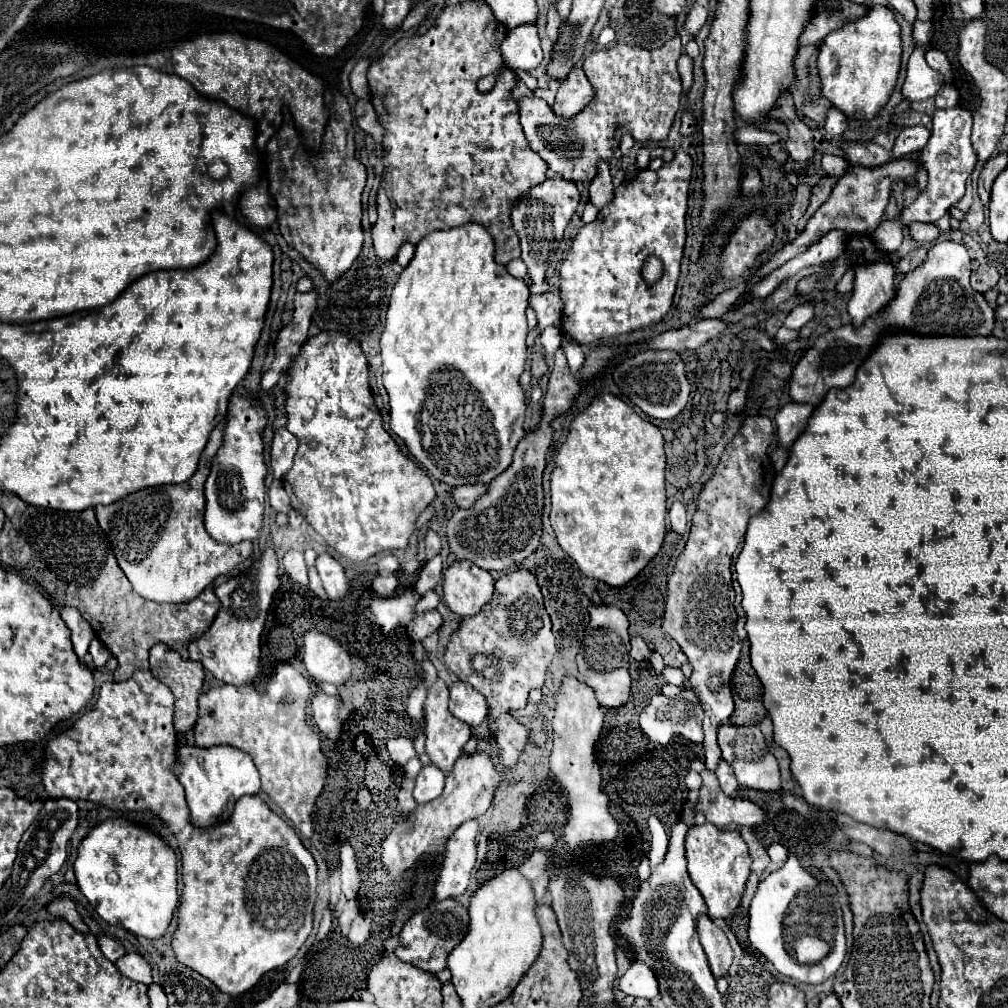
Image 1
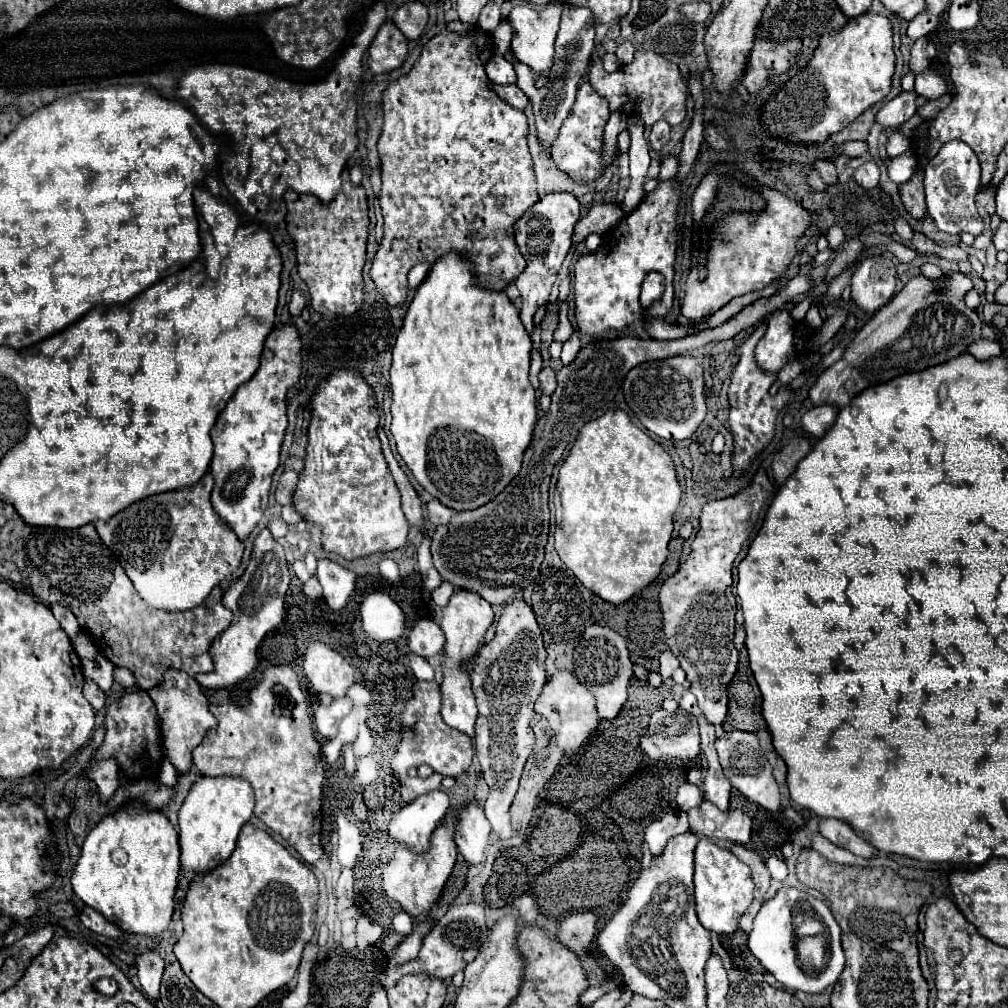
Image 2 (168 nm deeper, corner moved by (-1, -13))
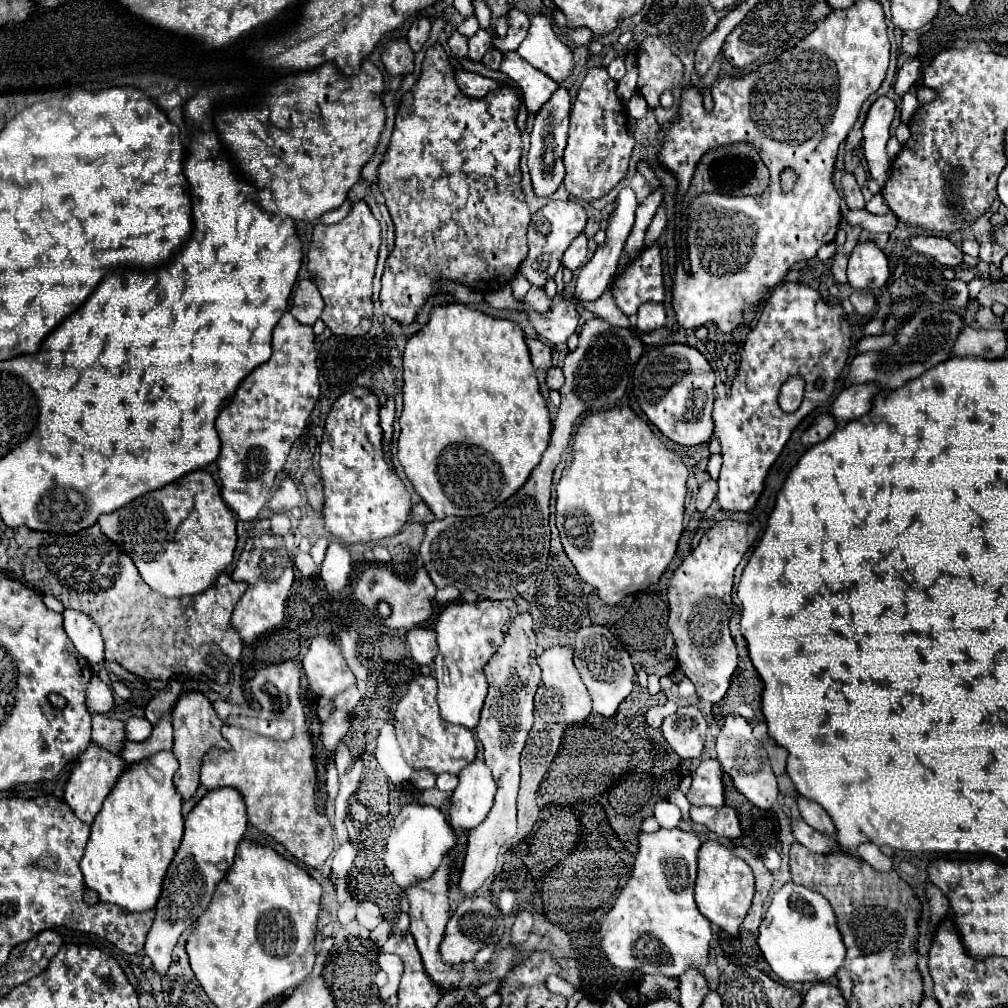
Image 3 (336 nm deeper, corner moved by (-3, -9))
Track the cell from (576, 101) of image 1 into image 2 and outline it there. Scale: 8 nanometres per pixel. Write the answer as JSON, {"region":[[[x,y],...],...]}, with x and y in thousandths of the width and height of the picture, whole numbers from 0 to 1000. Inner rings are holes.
{"region":[[[579,81],[573,87],[573,95],[569,101],[567,111],[563,113],[562,121],[556,127],[554,137],[548,143],[548,159],[554,169],[558,169],[563,177],[575,183],[587,183],[589,179],[597,177],[599,163],[597,163],[597,151],[599,151],[599,125],[605,117],[603,101],[601,97],[595,97],[593,91],[587,87],[585,81]]]}

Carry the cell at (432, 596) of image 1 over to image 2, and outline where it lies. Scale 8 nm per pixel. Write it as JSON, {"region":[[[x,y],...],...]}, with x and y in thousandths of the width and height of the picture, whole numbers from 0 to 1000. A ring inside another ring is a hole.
{"region":[[[438,577],[431,587],[429,587],[429,597],[433,601],[442,601],[442,597],[446,595],[446,591],[450,589],[450,581],[446,581],[446,577]]]}

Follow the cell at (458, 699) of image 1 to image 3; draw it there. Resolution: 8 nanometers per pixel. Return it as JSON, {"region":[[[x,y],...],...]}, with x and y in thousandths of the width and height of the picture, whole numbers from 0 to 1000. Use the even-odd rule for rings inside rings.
{"region":[[[474,595],[474,597],[448,597],[444,599],[435,617],[435,651],[431,655],[431,667],[435,675],[435,700],[437,710],[448,718],[470,724],[476,714],[478,696],[484,685],[478,661],[490,649],[500,635],[500,621],[506,613],[506,605],[498,597]]]}

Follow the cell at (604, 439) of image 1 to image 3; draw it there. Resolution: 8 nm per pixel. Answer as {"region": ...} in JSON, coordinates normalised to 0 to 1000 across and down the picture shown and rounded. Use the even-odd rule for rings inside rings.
{"region":[[[611,403],[583,413],[569,435],[569,454],[560,464],[552,482],[552,522],[558,542],[575,573],[593,585],[593,591],[609,601],[617,593],[651,579],[671,550],[673,534],[679,526],[679,492],[683,464],[677,454],[663,446],[647,425],[623,403]]]}

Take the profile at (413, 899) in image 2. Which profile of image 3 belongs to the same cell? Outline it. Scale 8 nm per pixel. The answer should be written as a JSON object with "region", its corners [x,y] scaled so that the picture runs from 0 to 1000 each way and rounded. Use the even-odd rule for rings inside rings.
{"region":[[[444,847],[440,849],[438,857],[437,857],[437,863],[433,863],[433,867],[429,867],[429,871],[417,875],[417,877],[411,877],[405,881],[403,889],[405,889],[405,895],[407,895],[407,925],[415,937],[415,942],[419,944],[419,954],[421,954],[421,960],[425,964],[425,968],[437,976],[442,984],[448,982],[446,976],[454,974],[456,968],[452,966],[452,962],[448,958],[444,958],[442,954],[438,954],[437,946],[435,946],[435,937],[440,929],[440,921],[442,921],[442,915],[446,911],[446,901],[444,901],[444,867],[446,867],[446,851]]]}

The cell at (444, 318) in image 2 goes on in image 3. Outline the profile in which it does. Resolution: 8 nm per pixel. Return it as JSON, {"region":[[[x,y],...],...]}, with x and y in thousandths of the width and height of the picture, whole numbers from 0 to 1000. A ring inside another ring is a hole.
{"region":[[[446,300],[440,304],[429,304],[423,323],[405,335],[403,345],[401,345],[399,363],[401,363],[401,385],[399,385],[401,405],[399,405],[399,413],[397,413],[399,429],[395,435],[395,456],[397,456],[405,476],[409,478],[411,486],[419,492],[419,496],[429,504],[433,514],[484,510],[496,498],[506,494],[524,476],[524,470],[536,458],[536,454],[538,454],[538,450],[546,438],[546,427],[548,427],[546,411],[544,411],[542,397],[536,391],[532,371],[528,367],[528,359],[526,359],[526,351],[524,351],[524,343],[522,343],[518,325],[514,321],[510,321],[508,317],[484,313],[480,310],[474,310],[470,306],[464,306],[460,302],[452,302],[452,300]]]}

